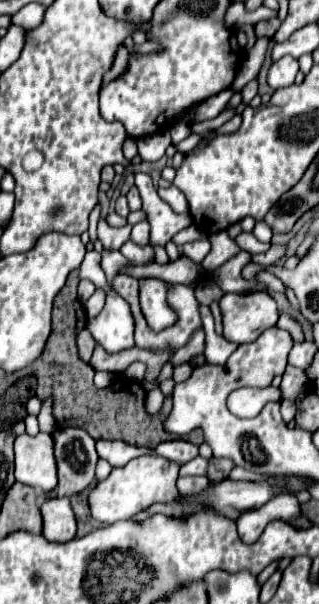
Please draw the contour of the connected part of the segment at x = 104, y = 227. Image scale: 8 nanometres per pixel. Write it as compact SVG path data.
M105 219L98 222L98 239L102 242L104 248L108 250L119 250L124 242L130 238L132 225L129 223L123 228L114 228L110 226Z

